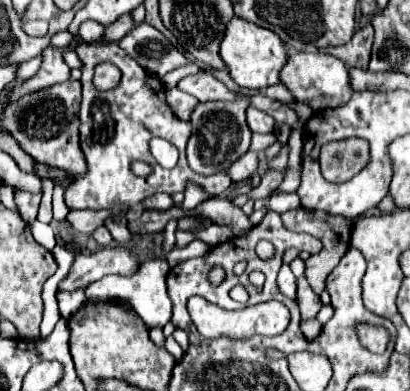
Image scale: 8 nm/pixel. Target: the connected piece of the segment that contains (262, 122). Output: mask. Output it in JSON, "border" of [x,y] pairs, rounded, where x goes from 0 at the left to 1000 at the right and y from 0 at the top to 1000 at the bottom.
{"border":[[[620,271],[605,276],[600,302],[605,302],[605,322],[610,322],[615,338],[639,338],[644,343],[644,338],[663,338],[668,322],[673,322],[663,297],[654,297],[649,286],[639,286],[639,281],[620,276]]]}

